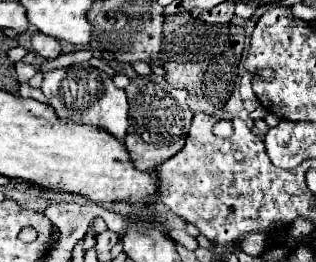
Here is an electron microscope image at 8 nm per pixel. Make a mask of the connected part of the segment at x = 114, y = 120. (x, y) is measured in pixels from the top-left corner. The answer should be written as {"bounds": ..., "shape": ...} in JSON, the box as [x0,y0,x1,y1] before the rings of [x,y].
{"bounds":[42,64,128,142],"shape":[[[80,64],[58,68],[44,74],[42,92],[48,98],[50,106],[56,110],[58,118],[66,122],[84,122],[104,128],[114,138],[124,142],[128,130],[128,98],[122,88],[114,86],[112,76],[108,76],[106,72],[94,66],[80,66]]]}

